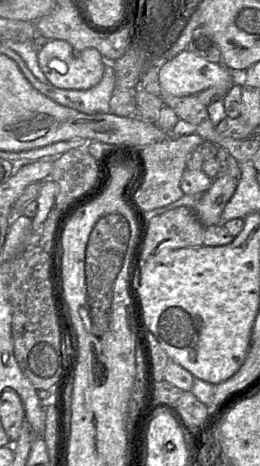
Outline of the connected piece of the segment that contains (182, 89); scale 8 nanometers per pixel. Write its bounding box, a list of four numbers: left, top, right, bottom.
[158,49,242,96]

